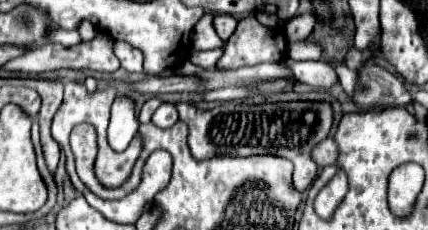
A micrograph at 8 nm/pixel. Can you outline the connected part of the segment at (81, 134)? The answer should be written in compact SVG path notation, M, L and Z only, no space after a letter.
M77 125L77 129L73 129L71 149L75 155L75 163L77 163L77 173L93 193L99 193L99 197L107 199L109 195L113 195L119 189L119 187L115 187L115 189L105 187L95 177L93 165L95 165L95 157L97 157L97 135L91 125Z

